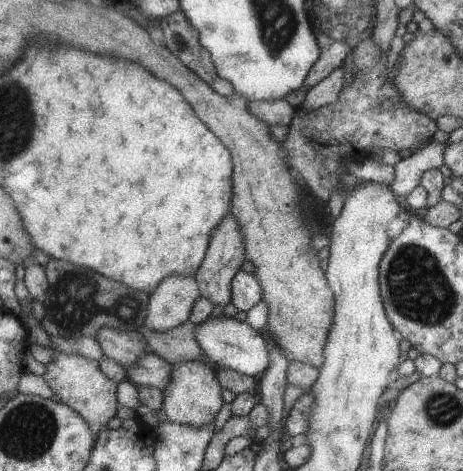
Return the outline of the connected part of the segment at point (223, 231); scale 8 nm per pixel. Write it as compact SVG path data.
M227 215L225 221L221 221L221 225L217 225L217 229L213 231L213 237L209 241L209 249L204 253L204 259L194 274L194 278L200 289L200 297L205 297L214 306L225 306L230 303L232 297L232 277L240 271L240 267L245 259L246 254L243 257L243 245L241 245L241 235L237 231L237 225Z

